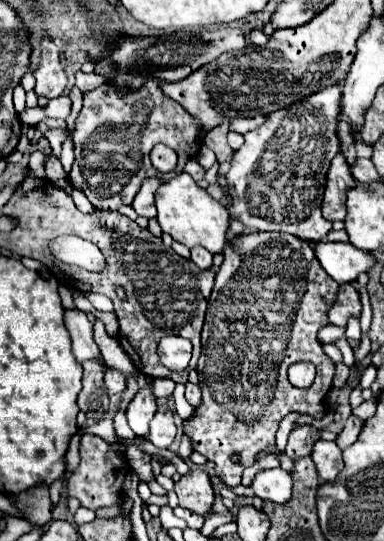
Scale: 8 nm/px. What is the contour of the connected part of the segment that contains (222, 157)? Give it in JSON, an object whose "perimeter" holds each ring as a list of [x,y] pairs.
{"perimeter":[[[224,117],[223,123],[211,131],[211,135],[205,137],[205,145],[215,153],[217,157],[217,163],[225,163],[231,159],[231,153],[233,149],[229,147],[227,136],[229,133],[229,117]]]}

